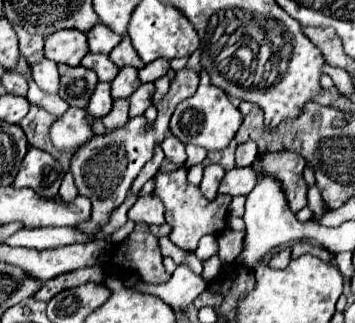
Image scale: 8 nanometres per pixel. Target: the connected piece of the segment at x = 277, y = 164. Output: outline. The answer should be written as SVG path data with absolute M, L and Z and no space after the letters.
M291 152L263 154L253 162L257 174L271 176L281 182L291 212L299 212L307 204L305 180L303 180L303 158Z

